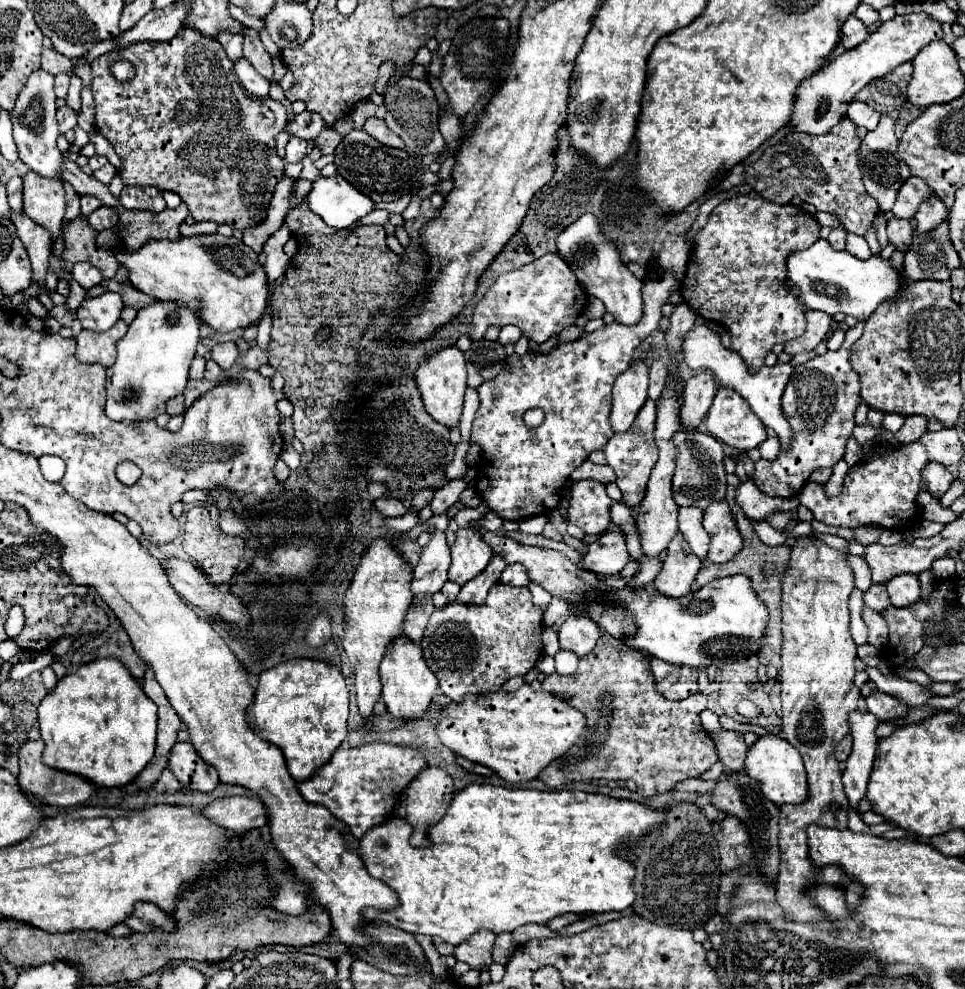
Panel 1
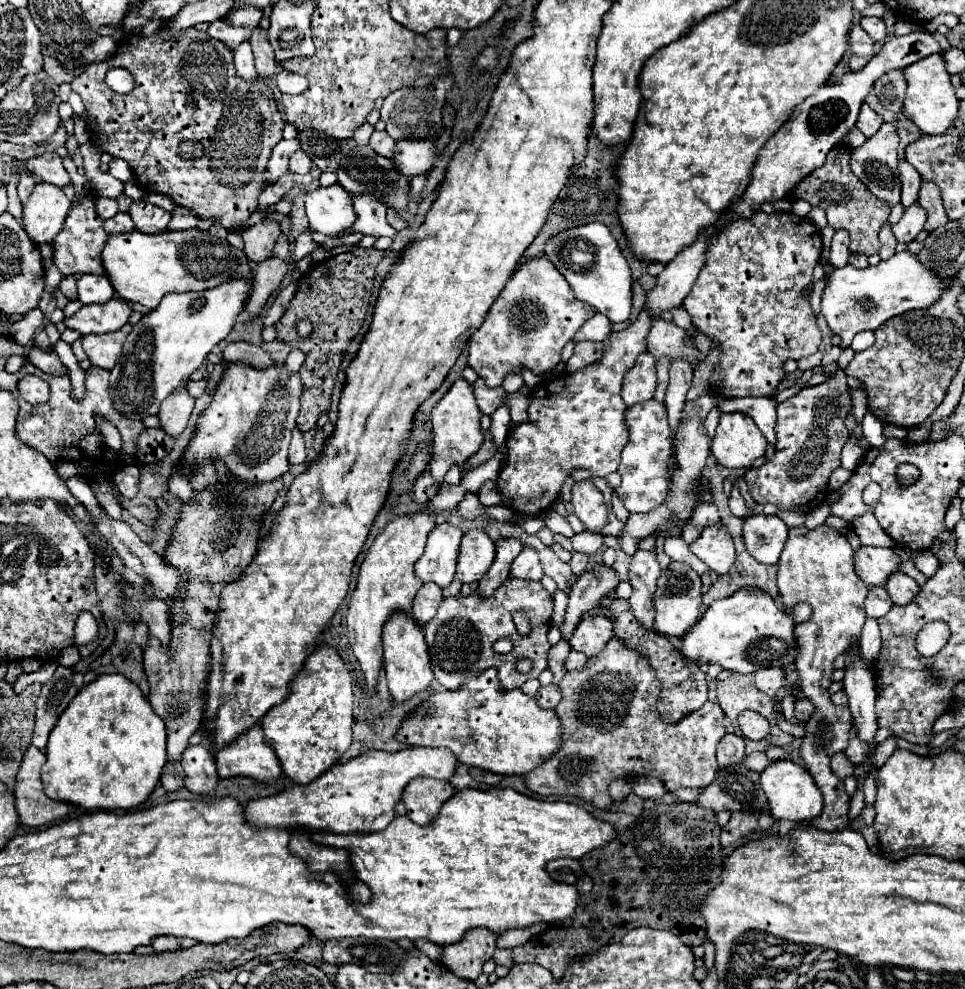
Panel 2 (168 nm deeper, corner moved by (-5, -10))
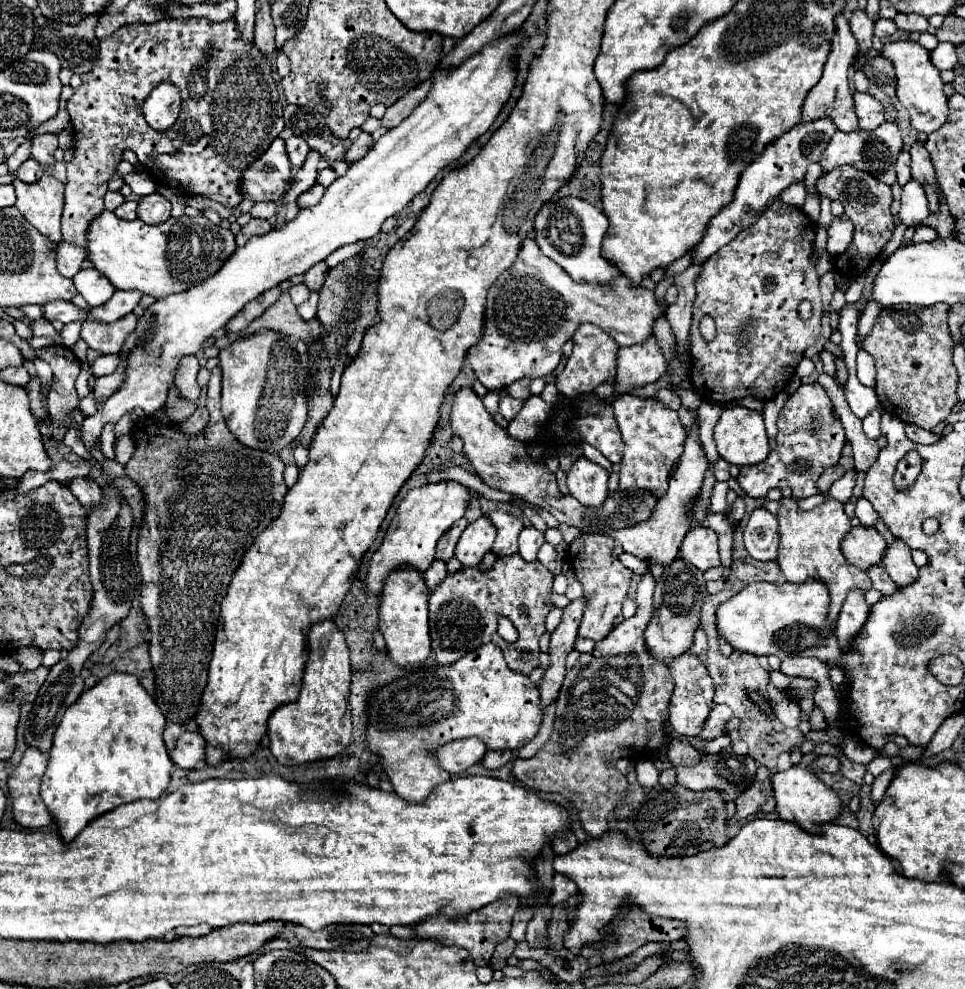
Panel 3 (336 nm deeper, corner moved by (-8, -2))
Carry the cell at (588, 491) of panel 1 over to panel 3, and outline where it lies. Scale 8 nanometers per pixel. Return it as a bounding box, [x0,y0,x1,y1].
[567,456,609,506]

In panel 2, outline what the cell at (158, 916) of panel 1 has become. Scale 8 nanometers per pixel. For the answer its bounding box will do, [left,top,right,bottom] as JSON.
[152,936,196,952]

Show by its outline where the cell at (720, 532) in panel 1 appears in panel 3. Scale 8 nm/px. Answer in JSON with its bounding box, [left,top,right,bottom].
[681,528,719,572]

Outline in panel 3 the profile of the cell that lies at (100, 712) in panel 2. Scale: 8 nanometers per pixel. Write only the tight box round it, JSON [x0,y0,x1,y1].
[41,674,173,842]

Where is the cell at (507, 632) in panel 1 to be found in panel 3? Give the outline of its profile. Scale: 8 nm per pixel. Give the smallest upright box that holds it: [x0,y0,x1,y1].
[429,554,553,674]

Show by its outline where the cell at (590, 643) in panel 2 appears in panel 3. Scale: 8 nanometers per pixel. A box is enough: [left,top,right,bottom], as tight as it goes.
[565,534,633,642]

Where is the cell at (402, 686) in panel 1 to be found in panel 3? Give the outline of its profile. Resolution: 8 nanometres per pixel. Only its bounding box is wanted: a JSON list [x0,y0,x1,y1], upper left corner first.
[379,568,431,666]

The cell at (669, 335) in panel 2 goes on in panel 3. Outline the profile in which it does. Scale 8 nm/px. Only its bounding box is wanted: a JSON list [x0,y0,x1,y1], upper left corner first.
[467,238,665,390]

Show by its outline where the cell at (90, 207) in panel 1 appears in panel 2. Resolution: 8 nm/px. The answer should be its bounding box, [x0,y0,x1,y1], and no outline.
[96,198,118,220]

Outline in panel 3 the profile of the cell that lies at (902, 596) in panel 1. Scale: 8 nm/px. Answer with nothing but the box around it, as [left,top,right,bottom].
[881,540,919,586]

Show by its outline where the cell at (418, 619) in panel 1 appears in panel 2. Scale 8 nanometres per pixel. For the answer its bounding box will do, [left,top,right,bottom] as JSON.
[412,584,444,626]

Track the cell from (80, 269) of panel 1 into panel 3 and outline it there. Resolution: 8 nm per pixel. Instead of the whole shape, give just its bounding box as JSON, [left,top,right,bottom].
[73,268,115,308]

